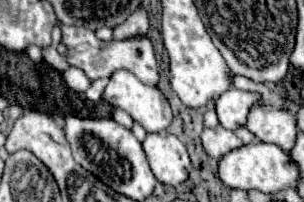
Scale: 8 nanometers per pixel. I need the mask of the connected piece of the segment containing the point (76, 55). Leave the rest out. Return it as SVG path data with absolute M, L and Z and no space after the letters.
M60 25L60 29L62 29L62 43L68 47L68 63L82 69L92 81L100 79L100 77L110 77L118 69L128 69L146 85L152 85L152 87L158 85L158 79L160 79L158 77L158 63L154 57L154 47L148 41L148 37L134 37L130 41L102 43L100 39L96 39L94 31L86 29L86 27Z

